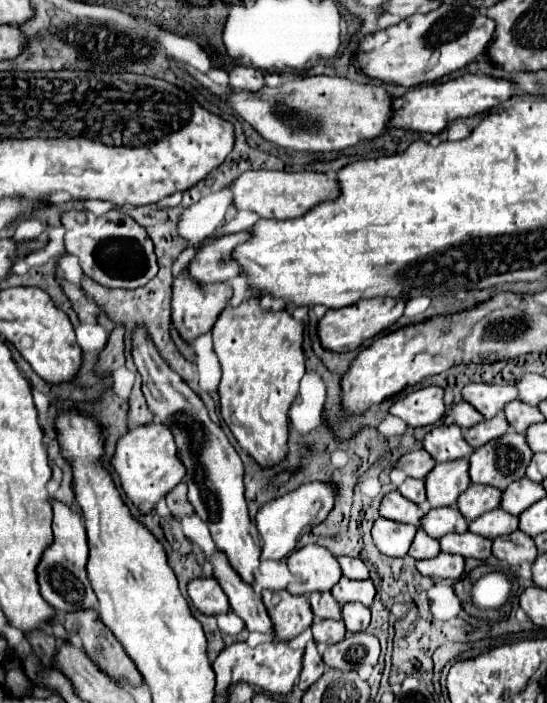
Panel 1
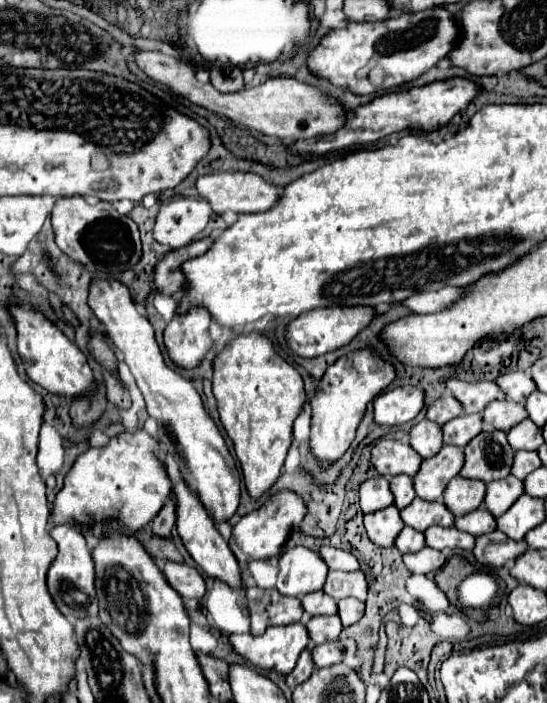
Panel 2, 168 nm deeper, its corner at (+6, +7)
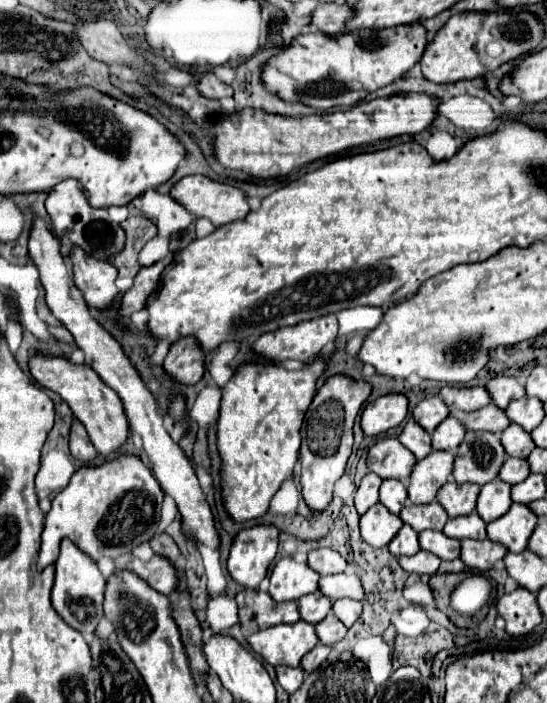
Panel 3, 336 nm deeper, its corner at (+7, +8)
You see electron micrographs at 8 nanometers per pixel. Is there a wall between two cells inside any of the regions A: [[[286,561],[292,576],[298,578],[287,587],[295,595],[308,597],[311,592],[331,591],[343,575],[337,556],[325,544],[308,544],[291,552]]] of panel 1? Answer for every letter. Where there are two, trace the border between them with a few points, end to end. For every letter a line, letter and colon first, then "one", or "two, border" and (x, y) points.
A: one

